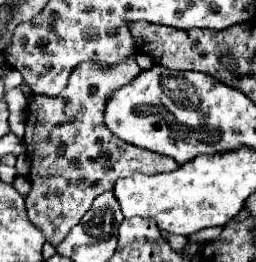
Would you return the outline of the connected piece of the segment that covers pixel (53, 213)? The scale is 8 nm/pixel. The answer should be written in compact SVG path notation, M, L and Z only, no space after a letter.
M132 59L114 67L102 67L86 61L72 71L68 87L56 99L44 95L30 99L24 143L32 165L28 175L32 191L26 197L26 211L30 223L44 233L48 243L56 245L62 241L90 209L94 197L112 191L118 179L130 173L154 175L178 169L174 159L122 141L104 123L104 109L110 93L128 85L134 77L138 77L138 71L140 67Z

